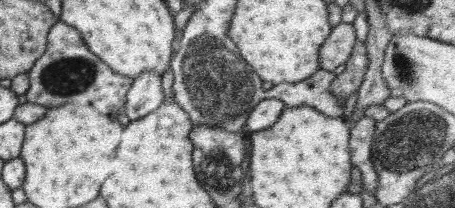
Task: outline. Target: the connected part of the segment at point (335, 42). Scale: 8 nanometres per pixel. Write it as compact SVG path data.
M338 23L320 49L320 69L333 72L345 64L358 42L353 24Z

